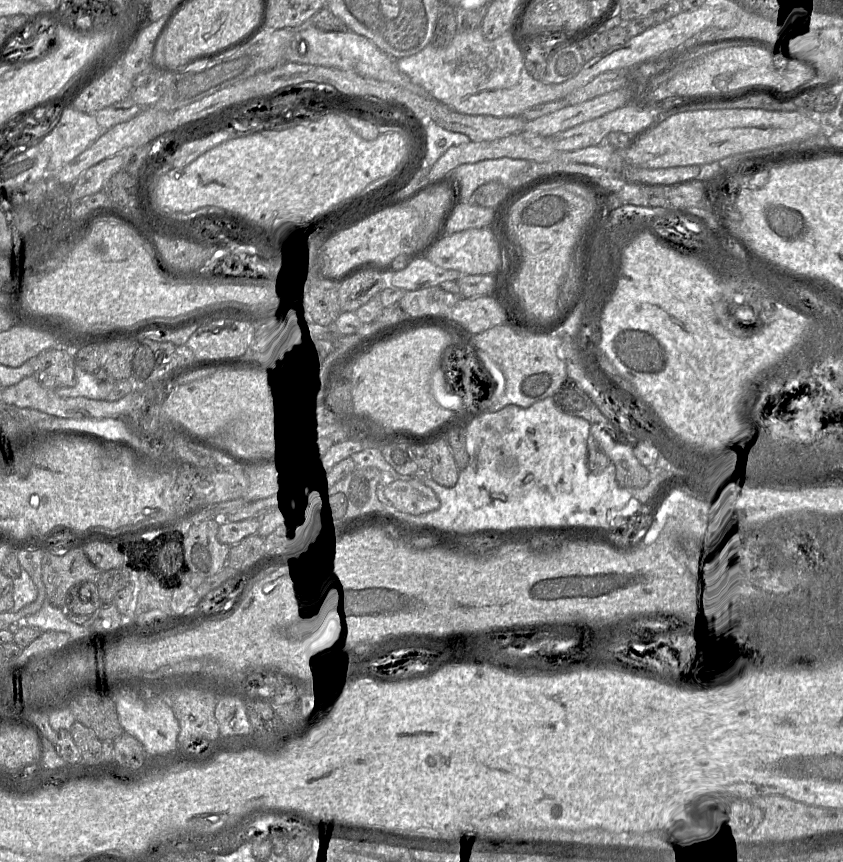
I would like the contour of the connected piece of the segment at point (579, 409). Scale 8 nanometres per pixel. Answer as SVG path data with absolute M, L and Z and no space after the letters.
M567 378L553 398L558 408L568 415L581 417L590 424L612 424L610 419L598 409L591 398L572 379Z

